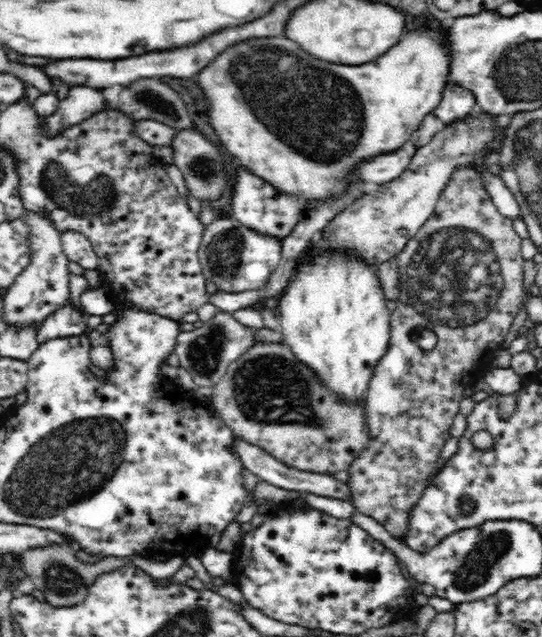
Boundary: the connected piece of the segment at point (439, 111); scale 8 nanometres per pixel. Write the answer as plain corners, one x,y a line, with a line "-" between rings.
448,81
443,89
440,103
435,107
433,114
437,115
443,124
447,124
464,117
470,110
473,110
475,105
476,98
470,90

